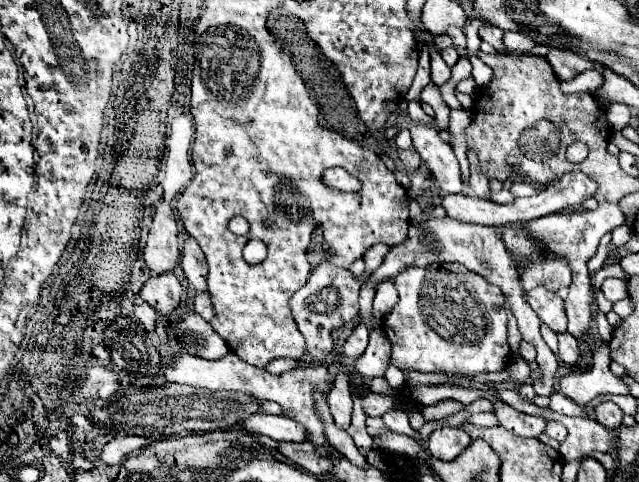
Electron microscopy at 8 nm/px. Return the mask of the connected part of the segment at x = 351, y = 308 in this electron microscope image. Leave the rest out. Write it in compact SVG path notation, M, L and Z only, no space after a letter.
M321 262L311 270L307 284L291 296L289 306L293 320L299 332L305 336L307 352L313 360L323 362L333 350L333 330L359 316L359 288L361 282L347 268L335 266L331 262Z

